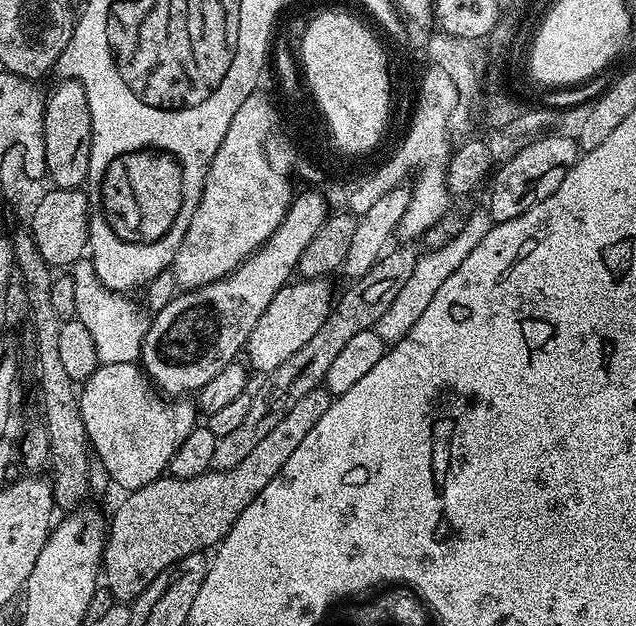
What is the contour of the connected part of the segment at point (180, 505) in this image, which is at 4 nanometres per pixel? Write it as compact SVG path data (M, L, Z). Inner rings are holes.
M326 388L309 391L309 395L293 403L289 415L285 415L285 419L281 419L281 423L277 423L237 467L208 471L189 479L164 475L145 487L130 490L124 496L127 498L116 507L115 514L110 514L107 546L103 549L101 577L115 596L112 598L119 603L134 602L145 587L149 587L161 571L177 563L177 559L218 546L233 523L237 523L241 511L265 491L269 479L285 467L289 455L293 455L305 435L317 427L321 415L329 411L332 400Z

